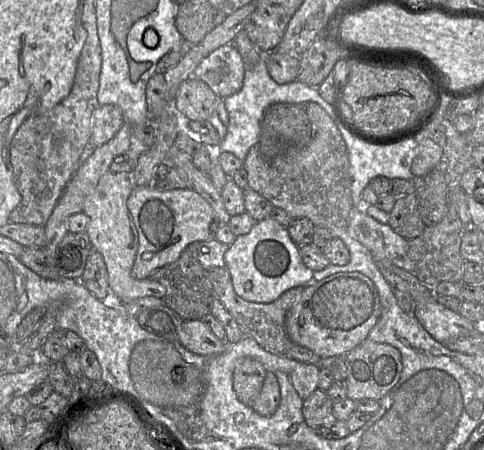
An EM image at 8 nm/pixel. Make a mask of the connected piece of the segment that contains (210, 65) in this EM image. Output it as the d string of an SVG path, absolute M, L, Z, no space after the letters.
M233 43L223 45L205 56L192 77L206 83L219 97L237 93L243 85L245 65Z

